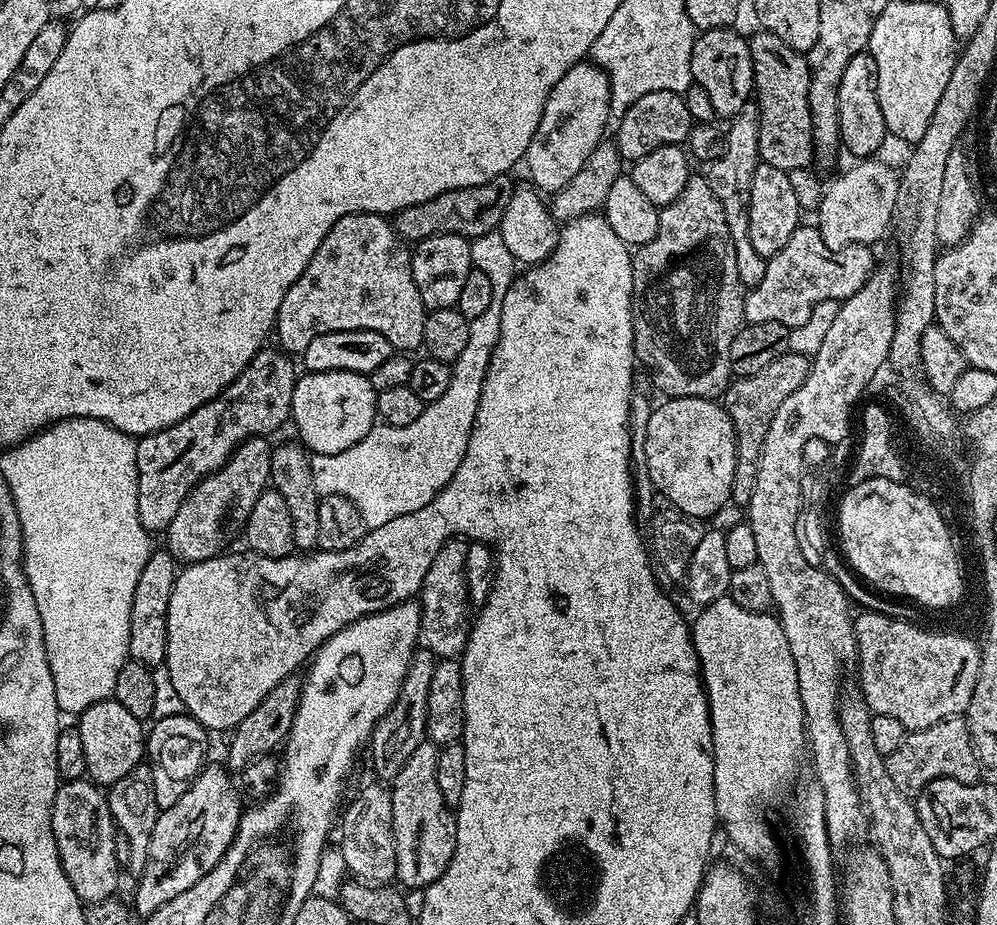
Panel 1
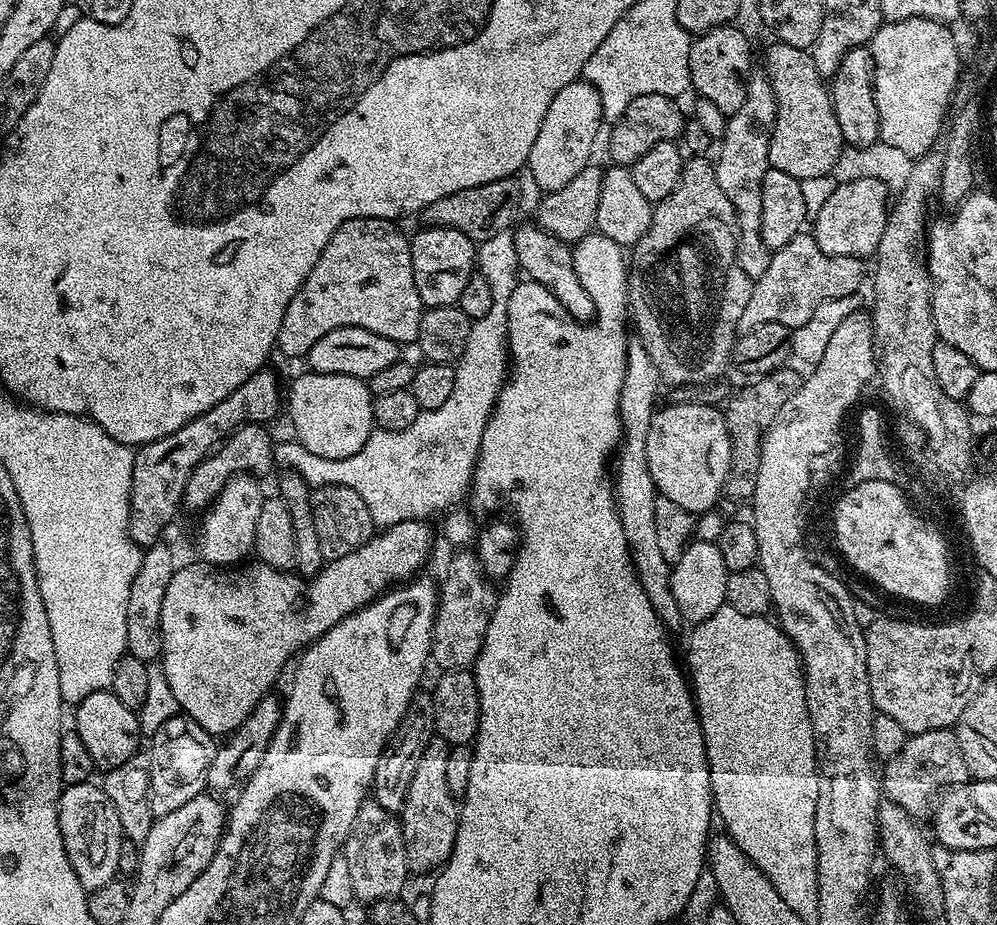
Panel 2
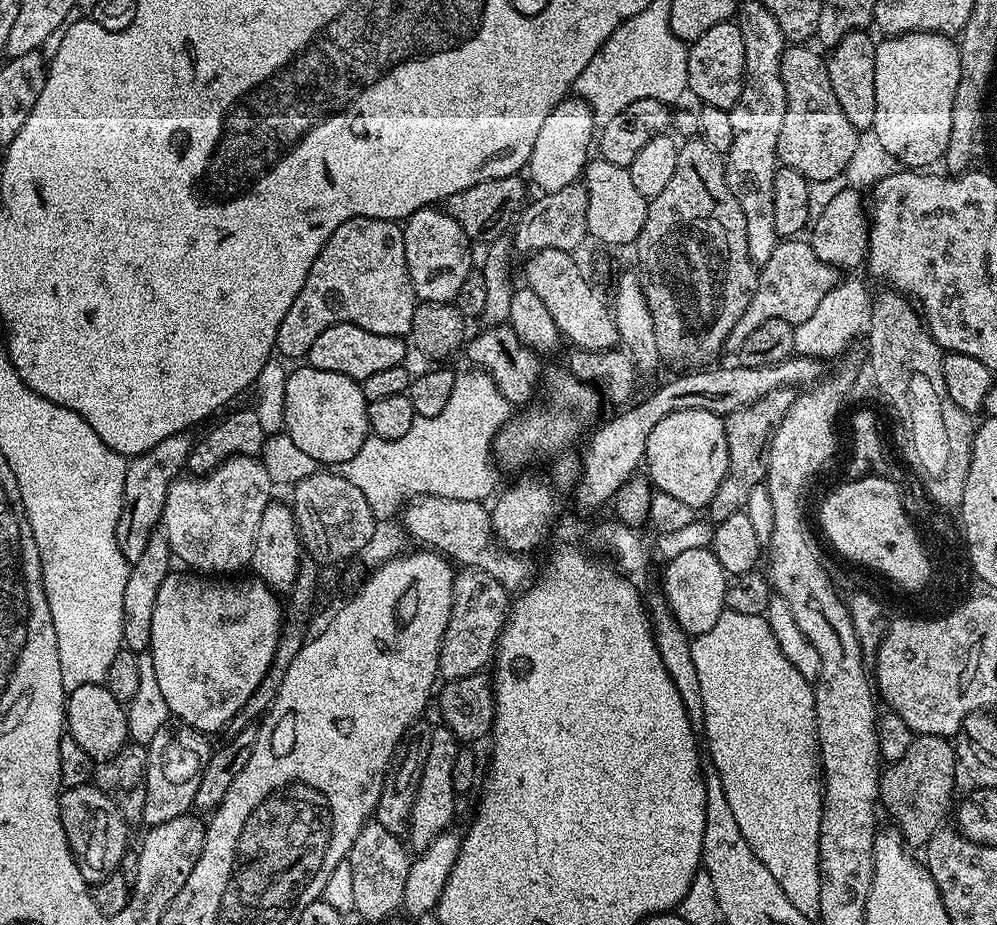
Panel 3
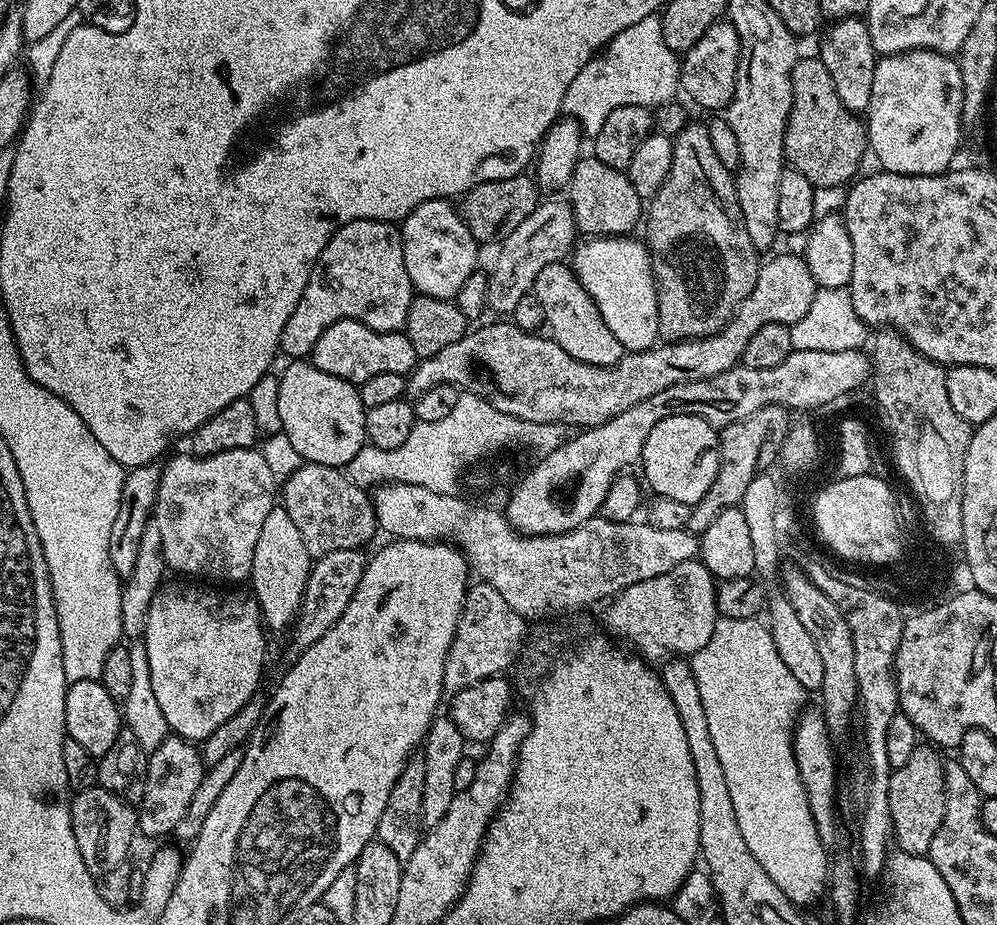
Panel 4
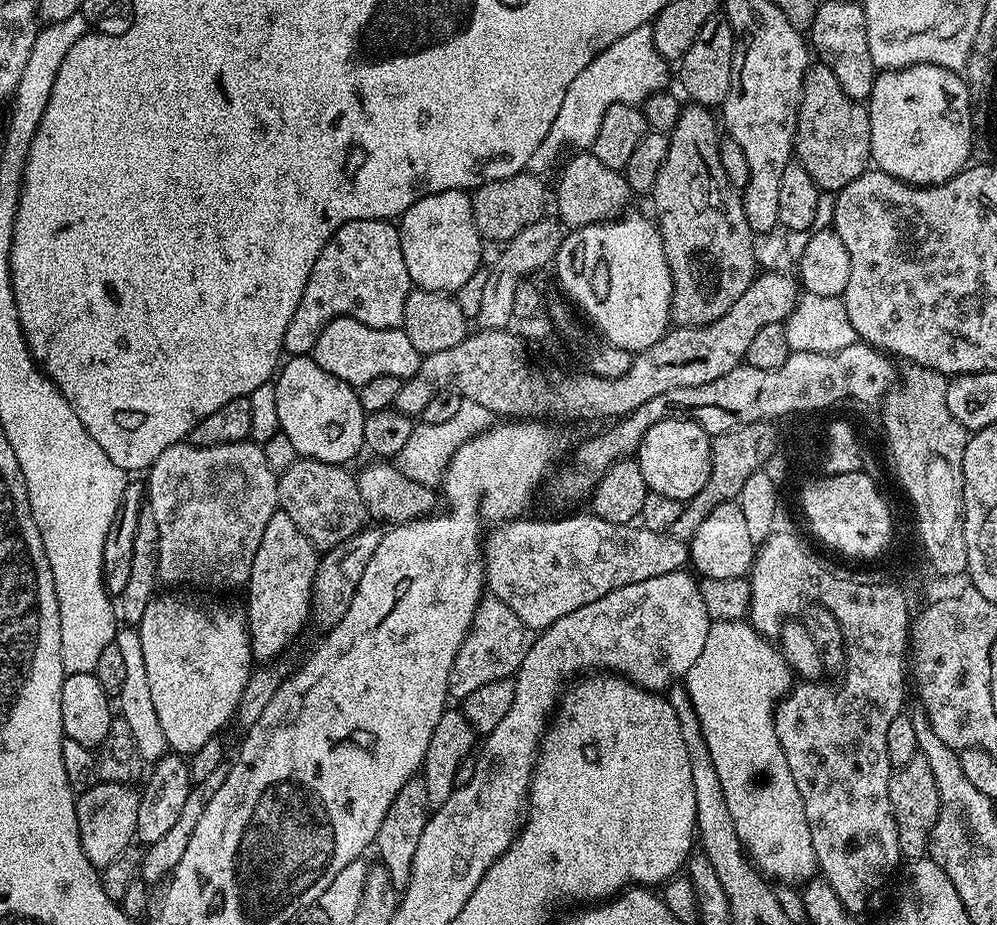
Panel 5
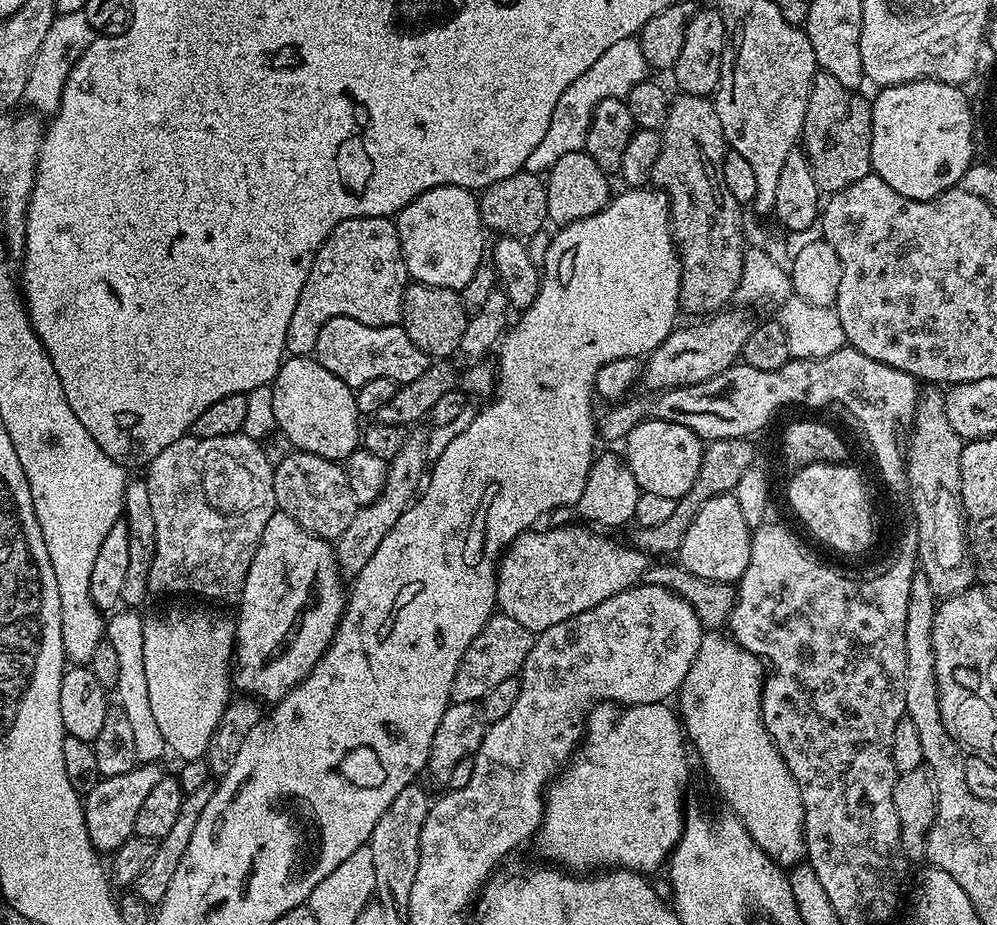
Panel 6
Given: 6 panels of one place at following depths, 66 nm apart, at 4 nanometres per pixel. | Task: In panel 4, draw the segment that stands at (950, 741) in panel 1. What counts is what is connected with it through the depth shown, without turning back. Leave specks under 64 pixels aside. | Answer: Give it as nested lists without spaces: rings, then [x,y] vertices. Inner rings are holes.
[[[918,746],[902,766],[891,769],[888,777],[888,813],[892,819],[894,844],[906,854],[927,856],[930,842],[946,814],[944,760],[939,754],[935,747]]]

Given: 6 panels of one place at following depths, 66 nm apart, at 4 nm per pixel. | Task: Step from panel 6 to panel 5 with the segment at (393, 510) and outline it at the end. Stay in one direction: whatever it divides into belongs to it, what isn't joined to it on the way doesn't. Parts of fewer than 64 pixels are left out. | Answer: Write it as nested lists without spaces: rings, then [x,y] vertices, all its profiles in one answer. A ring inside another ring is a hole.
[[[366,526],[352,538],[346,538],[346,542],[338,542],[338,546],[327,549],[319,557],[316,566],[316,577],[312,587],[312,616],[314,624],[320,630],[333,628],[350,610],[350,602],[358,590],[358,582],[362,582],[362,573],[366,566],[370,566],[370,558],[374,558],[374,550],[378,550],[378,542],[382,542],[384,532],[381,529]]]

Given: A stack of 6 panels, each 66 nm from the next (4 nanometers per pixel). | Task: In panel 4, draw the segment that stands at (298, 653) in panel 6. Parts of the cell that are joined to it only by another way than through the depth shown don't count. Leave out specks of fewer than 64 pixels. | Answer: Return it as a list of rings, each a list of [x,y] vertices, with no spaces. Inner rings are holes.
[[[282,506],[272,508],[270,514],[266,514],[262,531],[258,533],[250,577],[251,595],[260,603],[260,612],[269,629],[287,629],[295,621],[313,563],[314,557],[306,550],[306,542],[302,542],[302,534],[298,534],[298,526],[294,526],[290,514],[286,514]]]

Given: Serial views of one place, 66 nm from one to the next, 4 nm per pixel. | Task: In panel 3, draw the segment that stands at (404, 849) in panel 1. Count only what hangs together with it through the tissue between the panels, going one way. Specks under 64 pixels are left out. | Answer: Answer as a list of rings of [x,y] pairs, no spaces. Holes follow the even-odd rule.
[[[437,726],[430,732],[430,750],[426,754],[426,766],[422,770],[422,782],[412,803],[412,821],[408,824],[407,839],[416,850],[429,848],[443,832],[449,831],[452,815],[456,812],[458,793],[454,786],[454,764],[462,750],[461,741],[446,727]]]

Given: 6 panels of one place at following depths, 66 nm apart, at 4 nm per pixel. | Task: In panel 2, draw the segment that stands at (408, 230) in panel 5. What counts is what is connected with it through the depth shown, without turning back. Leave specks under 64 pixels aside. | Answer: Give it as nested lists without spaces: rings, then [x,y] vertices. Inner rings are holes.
[[[421,227],[421,232],[411,237],[412,265],[414,266],[414,286],[418,286],[418,298],[425,308],[451,308],[459,301],[463,288],[476,268],[477,245],[466,234],[458,234],[458,230],[449,228]]]

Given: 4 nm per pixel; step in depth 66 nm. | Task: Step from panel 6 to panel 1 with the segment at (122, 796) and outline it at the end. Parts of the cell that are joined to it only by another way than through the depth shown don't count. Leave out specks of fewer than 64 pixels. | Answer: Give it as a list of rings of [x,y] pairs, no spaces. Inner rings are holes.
[[[86,778],[63,781],[52,803],[51,829],[63,870],[80,900],[89,904],[111,899],[117,893],[120,871],[115,858],[118,832],[103,789]]]

